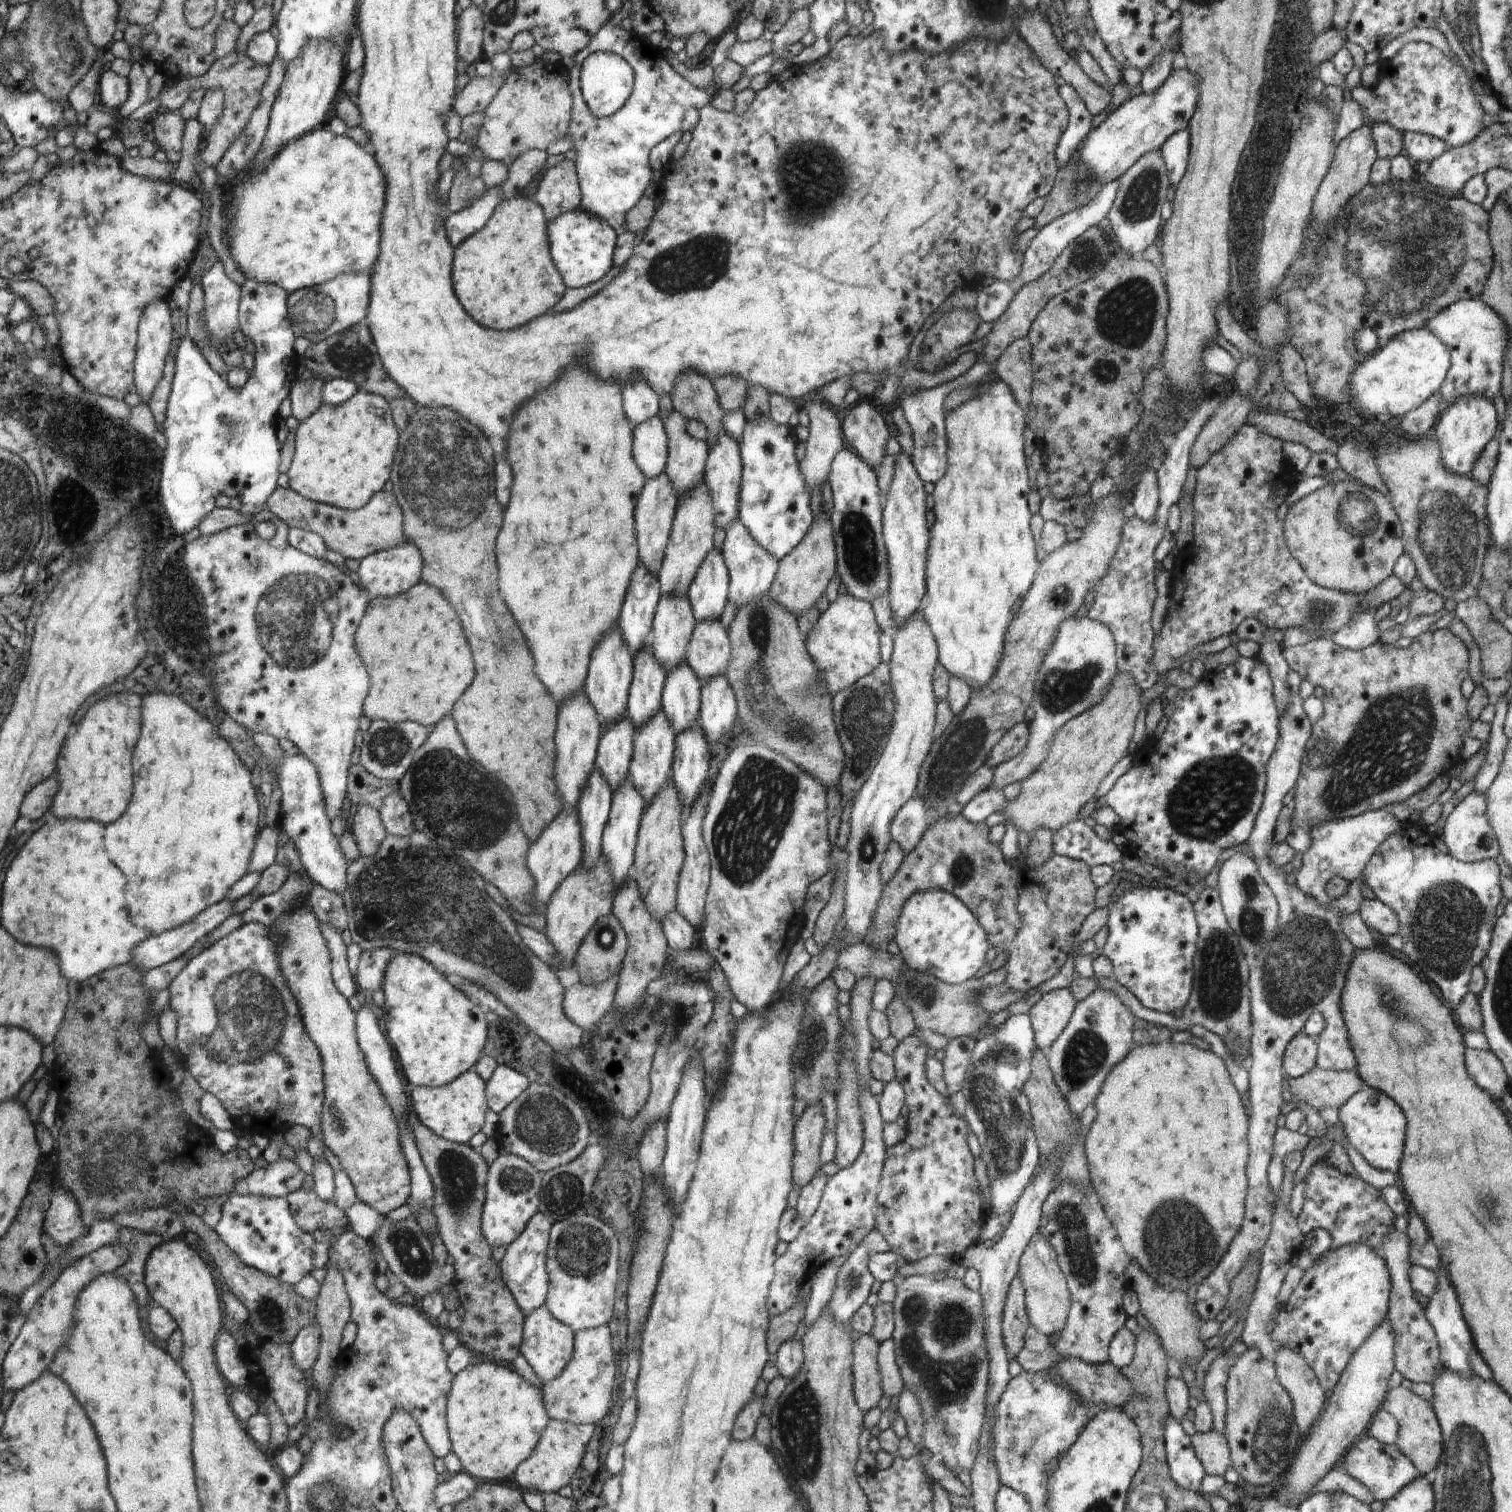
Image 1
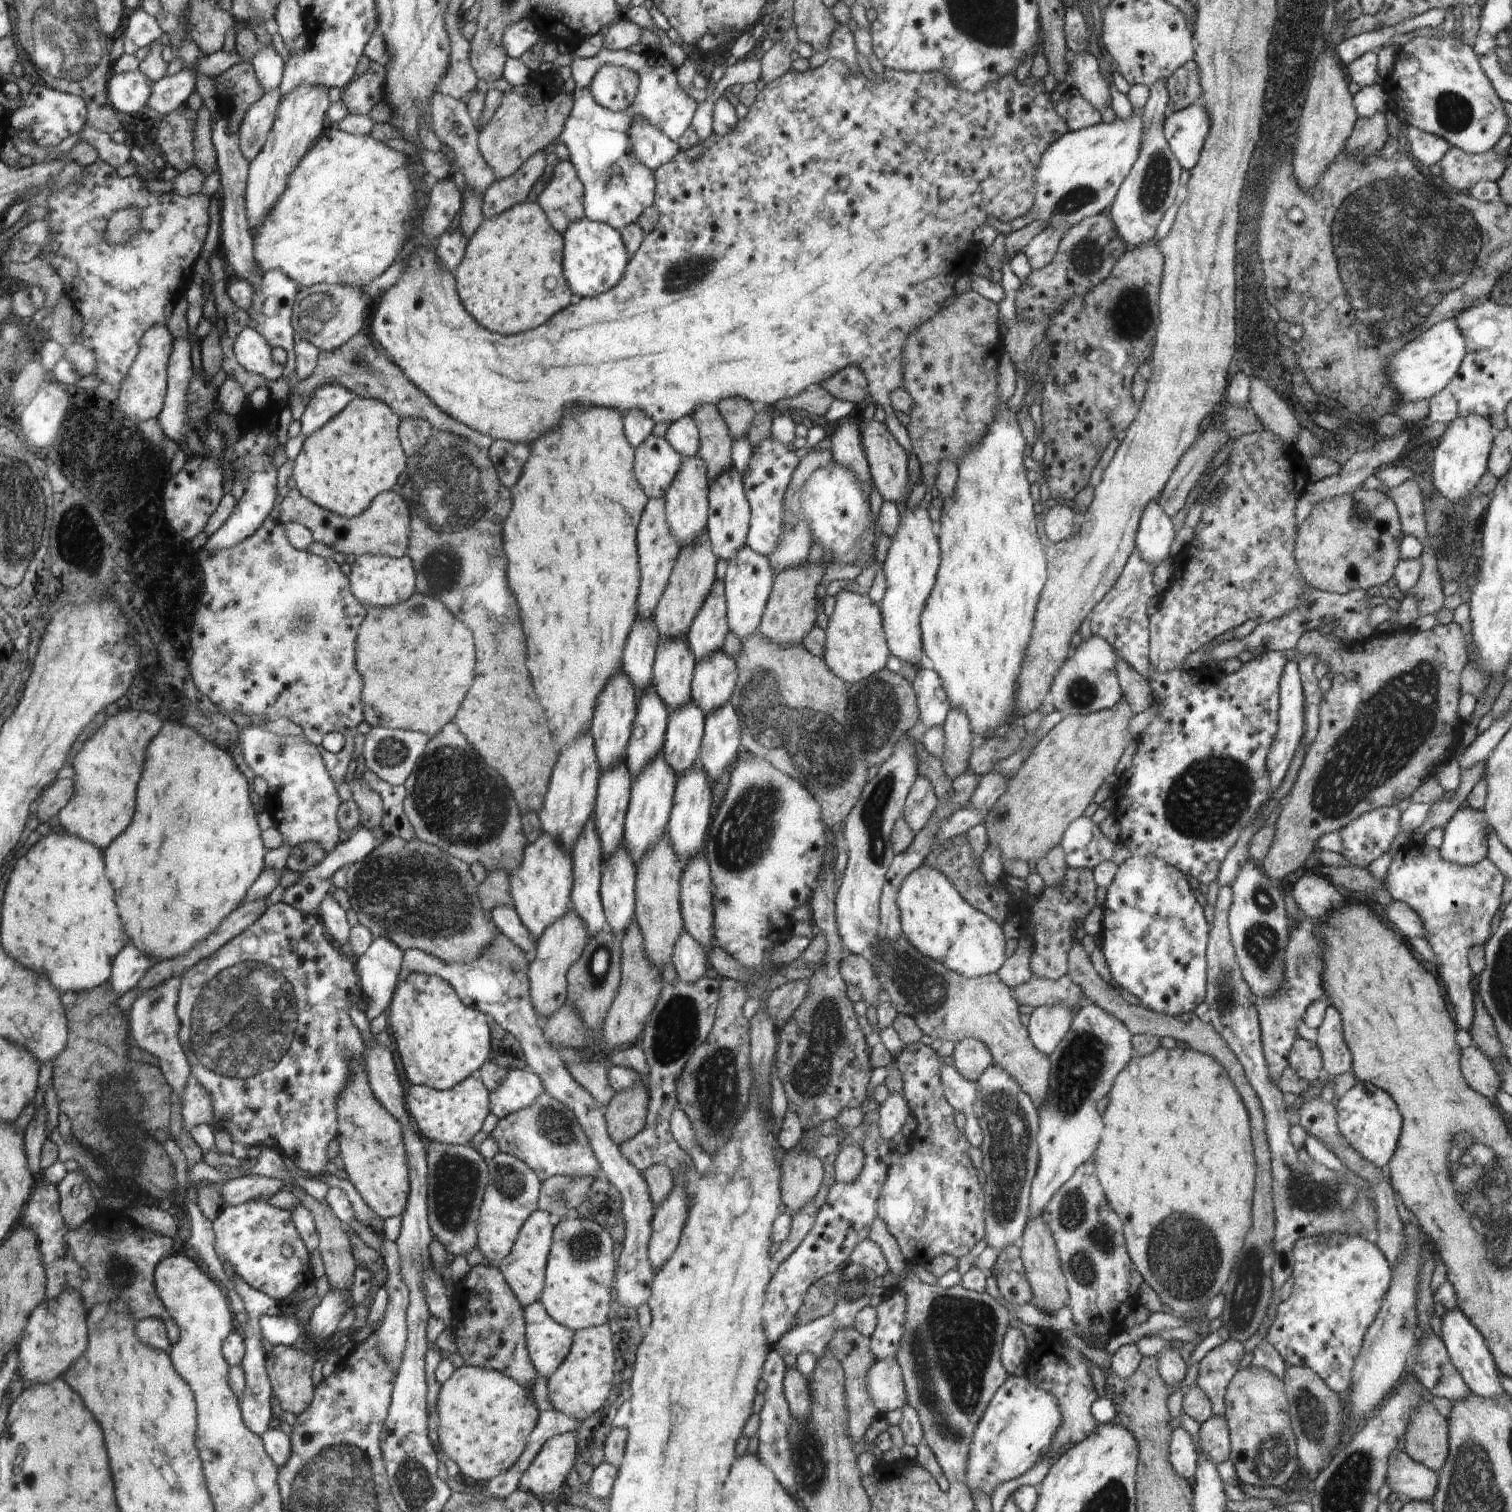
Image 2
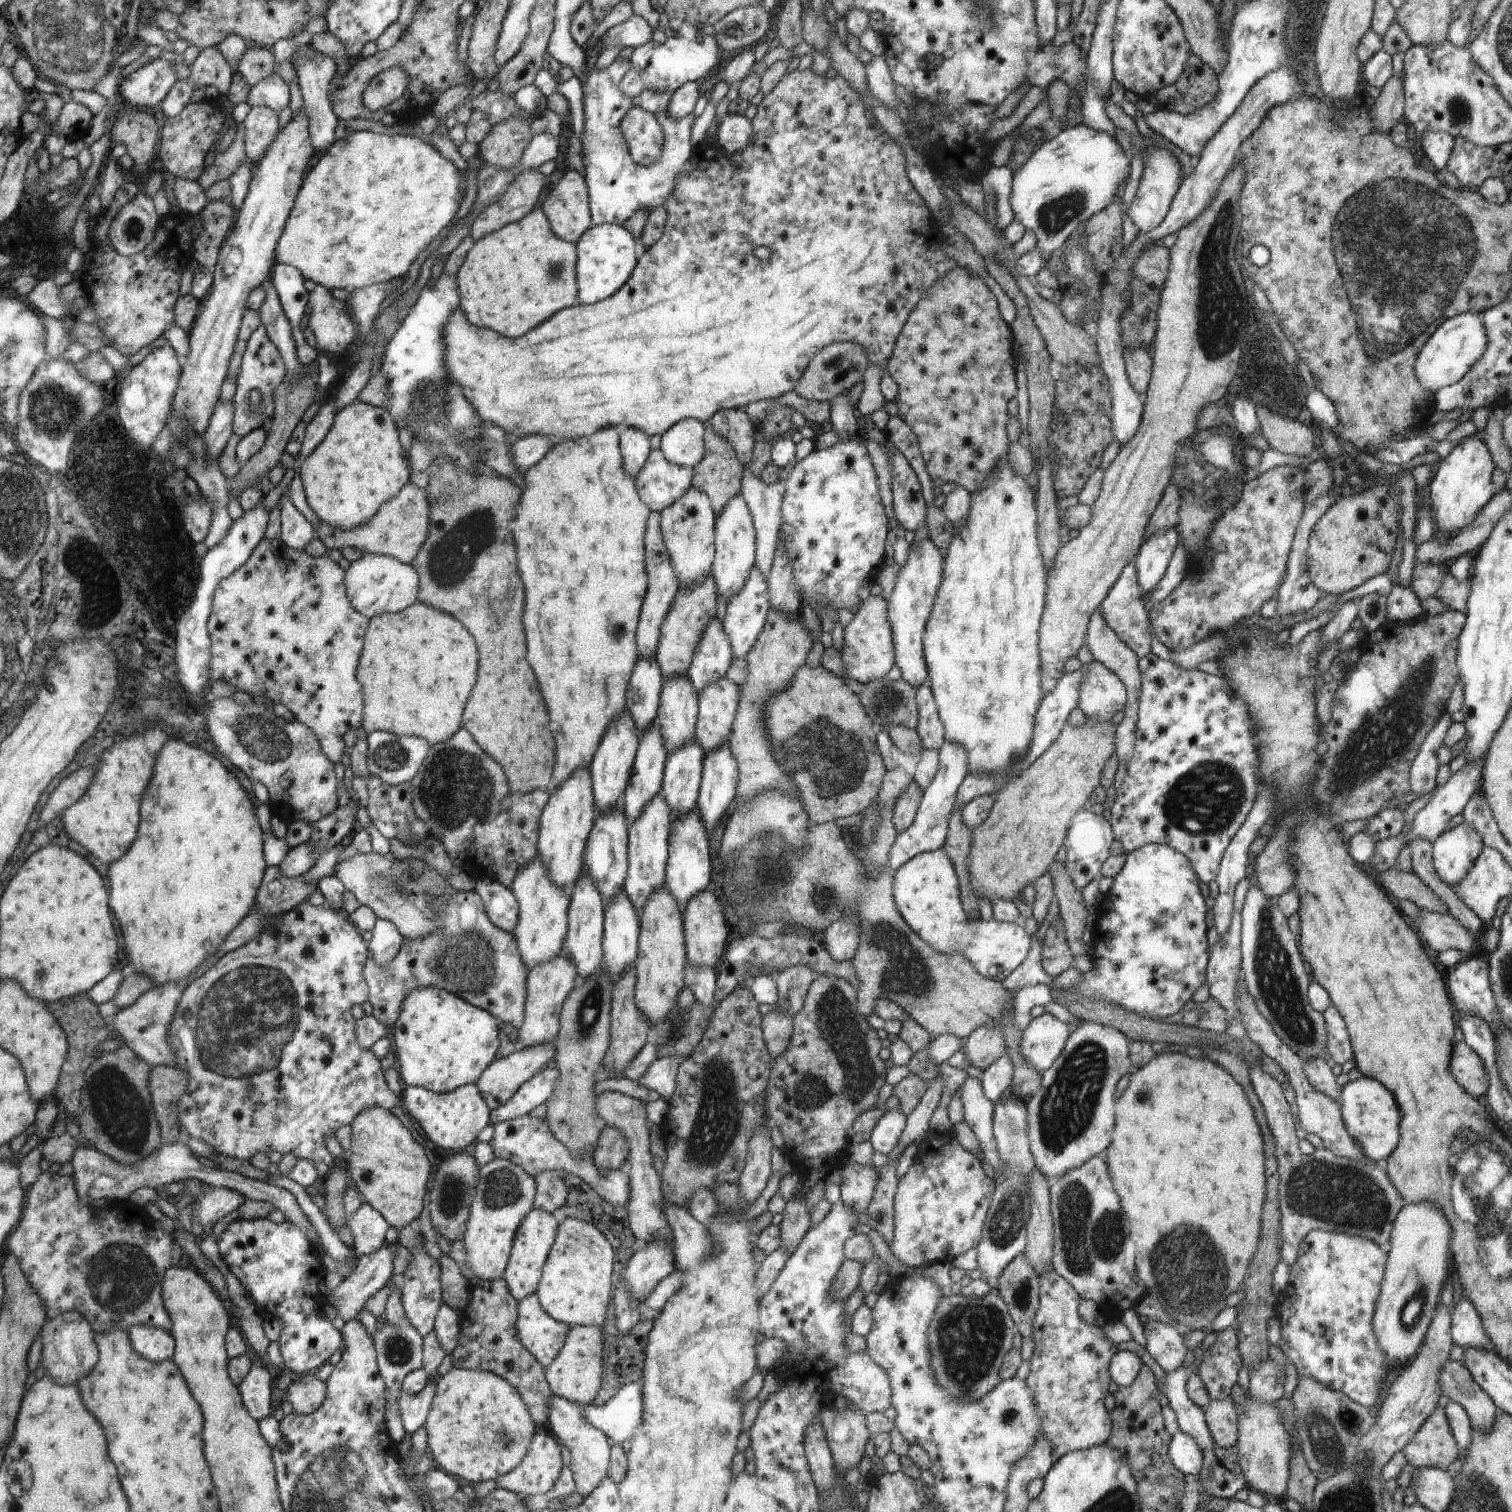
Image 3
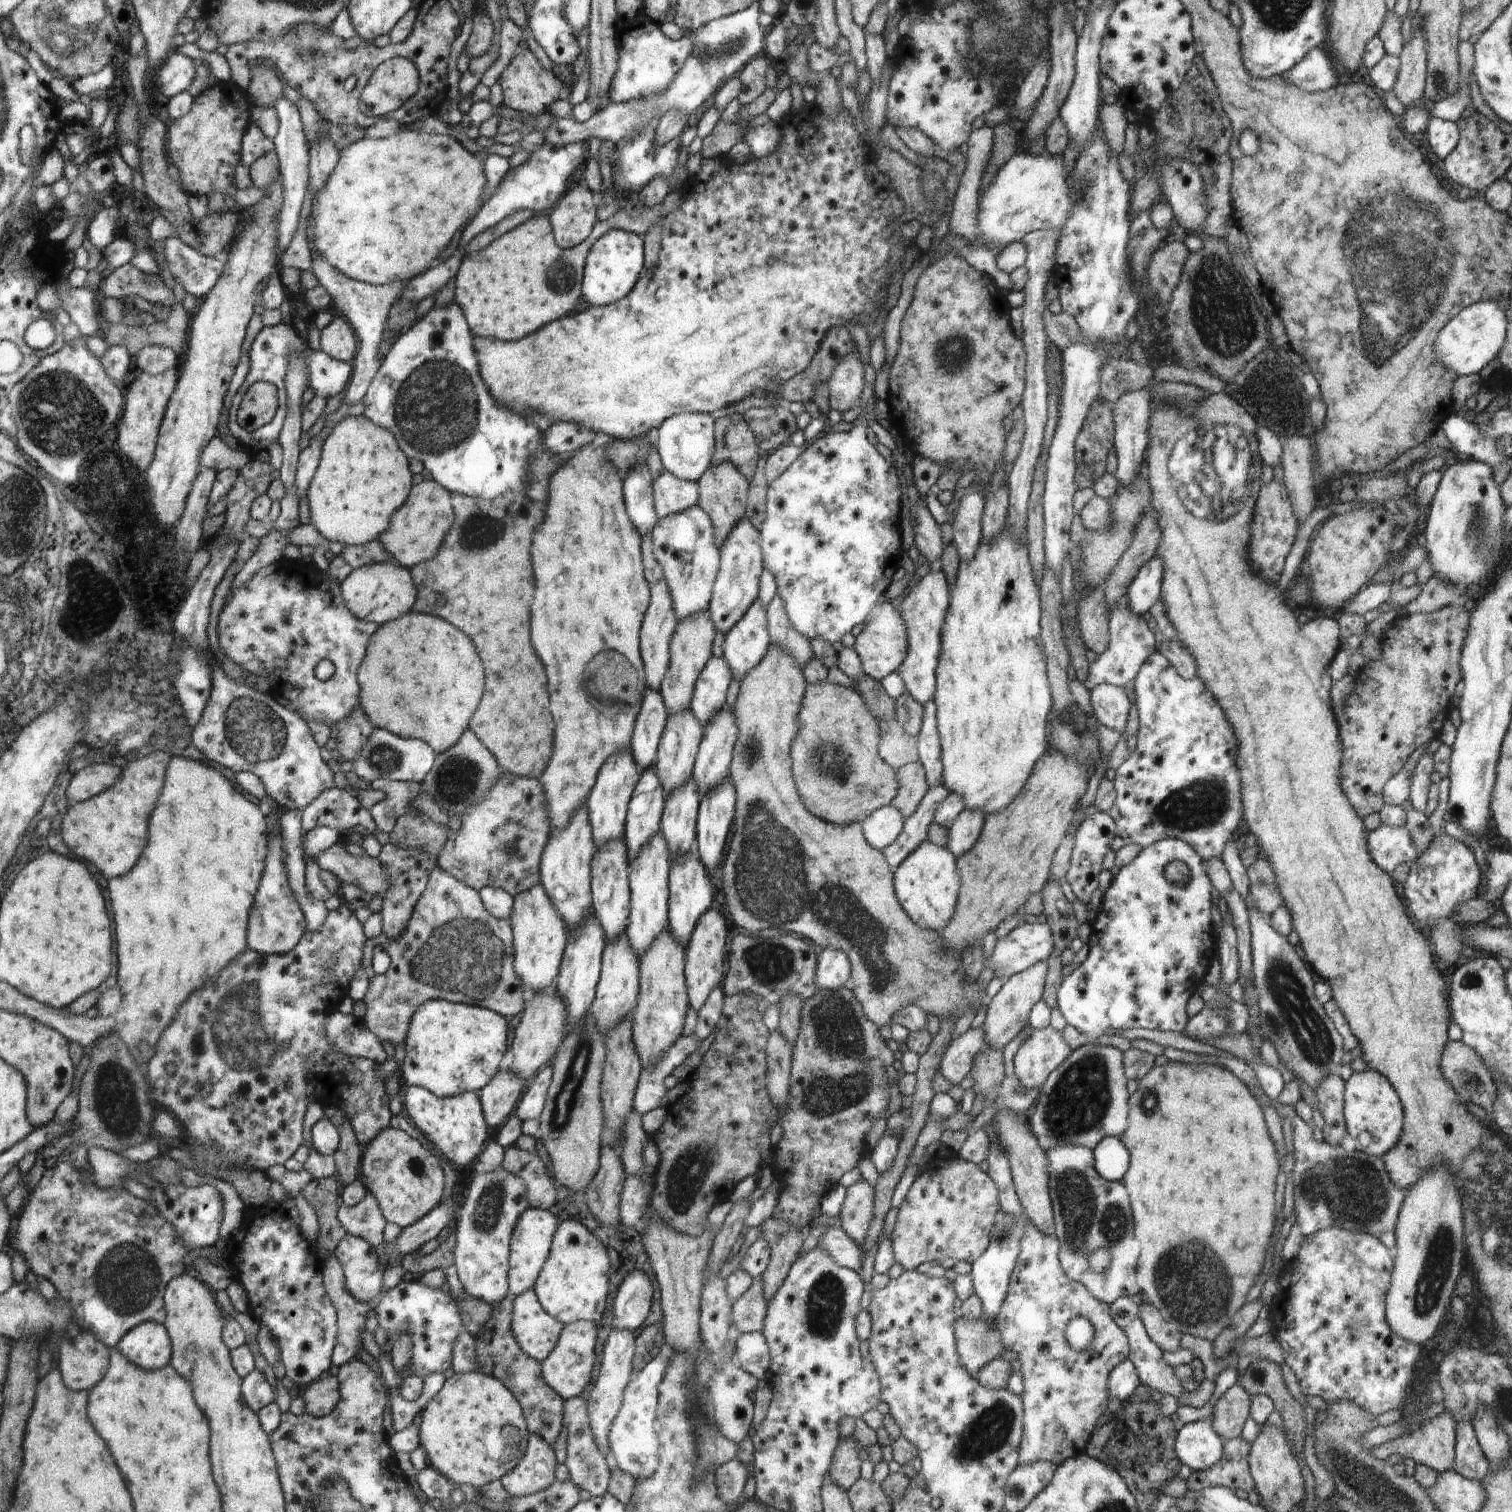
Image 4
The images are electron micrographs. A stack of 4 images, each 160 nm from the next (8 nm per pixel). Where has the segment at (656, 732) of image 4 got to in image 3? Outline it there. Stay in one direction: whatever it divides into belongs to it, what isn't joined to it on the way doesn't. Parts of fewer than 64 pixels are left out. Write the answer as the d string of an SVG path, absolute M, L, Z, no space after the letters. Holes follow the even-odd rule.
M654 655L638 656L625 690L625 708L639 724L640 734L656 721L663 679Z

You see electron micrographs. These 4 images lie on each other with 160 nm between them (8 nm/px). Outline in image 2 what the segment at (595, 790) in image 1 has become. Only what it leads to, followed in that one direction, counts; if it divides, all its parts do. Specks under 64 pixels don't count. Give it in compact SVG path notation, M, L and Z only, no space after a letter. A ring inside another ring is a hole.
M594 819L587 820L586 828L580 834L578 842L576 842L570 854L574 864L574 891L572 891L570 905L572 911L576 911L585 920L590 938L594 933L597 934L599 930L608 928L606 914L603 912L602 897L599 893L602 886L603 842Z

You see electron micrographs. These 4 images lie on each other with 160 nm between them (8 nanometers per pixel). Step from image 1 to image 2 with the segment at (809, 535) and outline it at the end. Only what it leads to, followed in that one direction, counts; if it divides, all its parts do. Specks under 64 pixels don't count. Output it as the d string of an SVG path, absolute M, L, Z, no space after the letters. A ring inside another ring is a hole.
M805 563L784 569L779 572L774 580L774 590L767 600L766 610L763 612L762 622L758 628L759 631L775 643L782 645L801 644L801 640L810 632L810 629L816 624L816 608L818 608L818 582L822 578L822 566L820 563Z

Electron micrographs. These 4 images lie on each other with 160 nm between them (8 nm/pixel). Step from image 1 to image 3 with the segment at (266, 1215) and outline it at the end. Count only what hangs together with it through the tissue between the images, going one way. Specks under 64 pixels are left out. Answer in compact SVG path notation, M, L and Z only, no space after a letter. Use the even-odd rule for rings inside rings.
M268 1217L237 1218L234 1227L219 1236L218 1245L229 1270L255 1301L256 1308L267 1310L268 1317L282 1321L277 1342L285 1370L290 1371L293 1377L316 1370L340 1348L342 1332L338 1332L326 1318L318 1316L322 1312L318 1312L312 1299L326 1270L320 1253L298 1226L290 1221L272 1222Z

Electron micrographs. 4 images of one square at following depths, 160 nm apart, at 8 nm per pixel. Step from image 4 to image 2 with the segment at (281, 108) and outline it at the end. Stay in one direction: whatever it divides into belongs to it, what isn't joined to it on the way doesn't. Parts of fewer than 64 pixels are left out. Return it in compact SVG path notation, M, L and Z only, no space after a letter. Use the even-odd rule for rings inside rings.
M260 46L255 57L251 58L251 63L265 93L279 87L284 62L273 46Z

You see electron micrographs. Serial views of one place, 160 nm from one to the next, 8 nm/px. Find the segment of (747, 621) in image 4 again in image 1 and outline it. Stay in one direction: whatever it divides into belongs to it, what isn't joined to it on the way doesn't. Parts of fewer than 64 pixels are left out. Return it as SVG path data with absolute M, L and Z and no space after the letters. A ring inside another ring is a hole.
M738 518L725 528L726 536L721 548L724 560L730 573L728 600L736 602L736 607L746 606L752 599L760 599L770 592L771 584L779 572L779 560L761 547L751 535L745 524Z

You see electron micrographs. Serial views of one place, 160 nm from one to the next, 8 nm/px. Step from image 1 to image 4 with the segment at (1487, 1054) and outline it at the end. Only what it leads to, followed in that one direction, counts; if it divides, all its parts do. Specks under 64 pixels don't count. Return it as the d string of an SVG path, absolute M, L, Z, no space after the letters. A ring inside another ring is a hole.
M1448 1040L1440 1064L1443 1077L1456 1094L1464 1102L1467 1100L1485 1108L1488 1119L1493 1119L1497 1090L1493 1076L1482 1057L1462 1041Z

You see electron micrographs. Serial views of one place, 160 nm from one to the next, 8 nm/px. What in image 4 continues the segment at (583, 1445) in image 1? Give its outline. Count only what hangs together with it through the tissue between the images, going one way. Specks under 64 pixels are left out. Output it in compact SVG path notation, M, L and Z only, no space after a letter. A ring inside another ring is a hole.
M531 1434L527 1440L527 1454L519 1463L520 1468L514 1468L503 1476L504 1480L500 1479L503 1488L513 1497L534 1495L554 1483L558 1462L552 1446L541 1436Z

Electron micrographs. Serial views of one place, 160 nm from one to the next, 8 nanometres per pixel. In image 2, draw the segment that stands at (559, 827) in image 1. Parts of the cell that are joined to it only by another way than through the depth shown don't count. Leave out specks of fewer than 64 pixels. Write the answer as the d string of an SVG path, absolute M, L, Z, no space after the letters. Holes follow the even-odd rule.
M540 834L533 843L527 843L523 862L519 870L509 876L509 883L513 909L530 934L538 940L546 928L570 911L571 895L574 891L573 858L551 834Z

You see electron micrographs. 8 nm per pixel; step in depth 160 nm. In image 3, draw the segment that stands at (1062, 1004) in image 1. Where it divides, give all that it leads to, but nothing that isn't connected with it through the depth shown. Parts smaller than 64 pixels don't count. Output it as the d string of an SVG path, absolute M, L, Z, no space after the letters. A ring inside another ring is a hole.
M1050 1013L1033 1018L1023 1030L1021 1053L1041 1074L1059 1058L1070 1038L1068 1025Z

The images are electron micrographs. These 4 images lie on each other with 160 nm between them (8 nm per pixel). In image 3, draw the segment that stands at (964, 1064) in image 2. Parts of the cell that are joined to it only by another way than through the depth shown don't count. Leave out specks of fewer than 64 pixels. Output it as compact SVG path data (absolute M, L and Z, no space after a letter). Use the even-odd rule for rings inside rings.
M997 1023L976 1029L965 1043L965 1054L971 1065L982 1071L996 1062L1004 1050L1003 1032Z

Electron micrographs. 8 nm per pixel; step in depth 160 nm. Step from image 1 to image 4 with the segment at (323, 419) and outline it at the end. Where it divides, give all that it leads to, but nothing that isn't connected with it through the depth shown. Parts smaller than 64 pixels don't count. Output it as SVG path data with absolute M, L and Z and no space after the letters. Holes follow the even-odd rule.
M351 413L332 429L321 446L320 462L305 492L309 500L310 522L329 541L341 542L343 545L363 545L378 539L387 531L391 516L406 502L412 487L408 458L393 432L364 415Z

